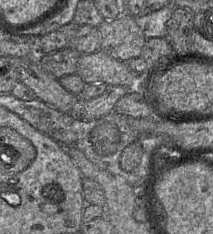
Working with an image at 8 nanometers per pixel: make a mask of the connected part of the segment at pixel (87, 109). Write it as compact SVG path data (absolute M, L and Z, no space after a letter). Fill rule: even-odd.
M108 86L107 90L98 97L89 100L79 97L69 114L85 120L101 118L113 112L117 101L128 91L129 90L123 86Z

